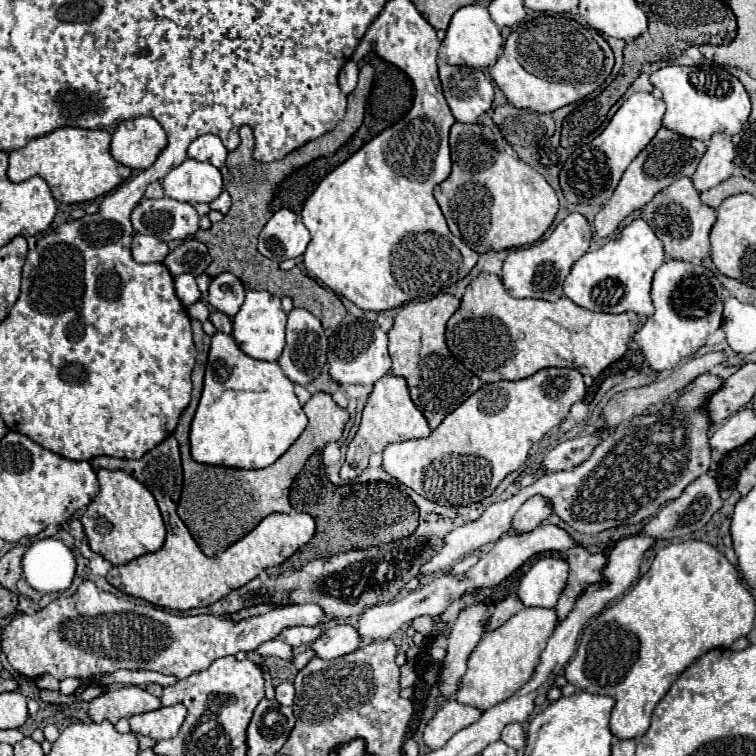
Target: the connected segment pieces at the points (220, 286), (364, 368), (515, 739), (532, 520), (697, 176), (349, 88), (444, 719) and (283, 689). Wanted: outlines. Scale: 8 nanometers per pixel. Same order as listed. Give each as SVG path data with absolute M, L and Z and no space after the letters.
M232 273L216 275L208 287L208 303L228 317L234 317L244 303L244 287L240 279Z
M354 321L340 325L328 339L328 373L332 381L340 385L360 383L360 385L374 385L380 377L390 371L390 355L388 355L388 337L386 333L370 323L370 321Z
M510 723L502 731L502 741L514 749L522 749L526 745L526 733L520 723Z
M534 495L530 497L514 515L512 519L512 527L514 531L518 533L526 533L526 531L532 531L536 529L538 525L542 525L550 515L552 515L552 505L546 497L540 497L540 495Z
M716 133L708 141L708 149L698 163L696 173L692 175L692 183L698 193L716 187L726 181L734 171L734 145L728 135Z
M348 61L339 74L339 87L346 96L350 94L356 87L358 82L359 68L355 61Z
M456 699L446 701L444 707L440 707L434 715L434 719L428 723L424 731L424 743L430 749L442 747L454 733L460 729L476 723L482 717L484 711L472 707L472 705L462 705Z
M280 683L276 687L276 701L280 705L292 705L292 701L294 701L294 685L292 683Z

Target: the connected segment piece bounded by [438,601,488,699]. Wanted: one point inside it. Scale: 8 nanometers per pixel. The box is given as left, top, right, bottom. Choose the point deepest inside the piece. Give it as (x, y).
(468, 629)

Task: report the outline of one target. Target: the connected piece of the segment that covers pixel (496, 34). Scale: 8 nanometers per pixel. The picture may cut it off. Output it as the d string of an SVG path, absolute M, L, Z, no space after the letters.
M468 5L454 13L444 41L438 47L438 57L450 65L468 65L468 67L488 67L502 53L502 35L500 27L490 19L488 9L480 5Z

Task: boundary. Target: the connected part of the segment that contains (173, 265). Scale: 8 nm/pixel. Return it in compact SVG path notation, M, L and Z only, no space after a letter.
M198 239L184 241L180 247L170 251L168 257L164 259L164 265L170 269L172 277L178 277L182 273L190 273L190 275L198 277L200 273L206 271L206 267L210 263L212 263L212 257L210 257L206 245L200 243Z

